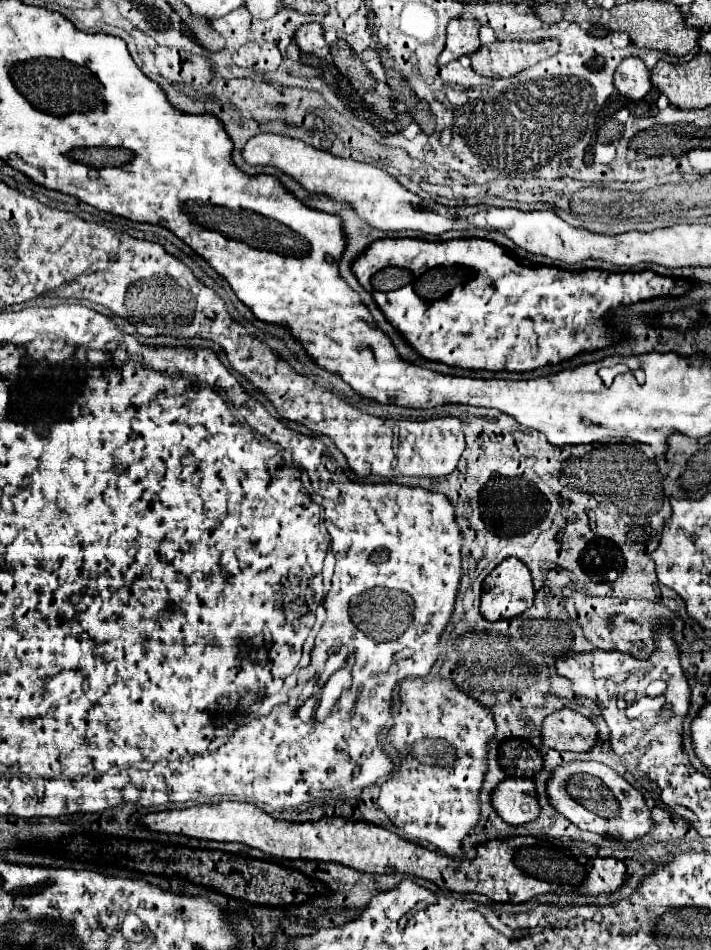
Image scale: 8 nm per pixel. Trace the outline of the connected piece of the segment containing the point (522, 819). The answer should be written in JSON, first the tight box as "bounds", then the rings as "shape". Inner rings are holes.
{"bounds":[492,778,540,826],"shape":[[[506,778],[494,790],[492,806],[512,826],[532,822],[540,816],[536,784],[528,778]]]}

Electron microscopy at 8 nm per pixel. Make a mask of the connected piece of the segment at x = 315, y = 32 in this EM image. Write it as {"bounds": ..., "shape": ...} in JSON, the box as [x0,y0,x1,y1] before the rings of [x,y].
{"bounds":[296,22,330,58],"shape":[[[306,22],[296,32],[296,42],[300,50],[314,54],[318,58],[324,58],[330,52],[330,46],[324,40],[324,28],[320,22]]]}

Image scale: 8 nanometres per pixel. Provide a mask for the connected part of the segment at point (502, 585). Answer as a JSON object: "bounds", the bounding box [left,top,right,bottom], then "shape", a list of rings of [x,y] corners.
{"bounds":[480,558,534,620],"shape":[[[506,558],[484,580],[480,612],[486,620],[520,616],[534,604],[534,584],[528,566],[518,558]]]}

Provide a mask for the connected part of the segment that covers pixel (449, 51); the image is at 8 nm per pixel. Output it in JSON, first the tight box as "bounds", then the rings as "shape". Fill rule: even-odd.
{"bounds":[438,18,480,64],"shape":[[[452,18],[446,28],[446,46],[438,56],[438,64],[448,64],[460,56],[470,56],[480,48],[480,22],[474,18]]]}

